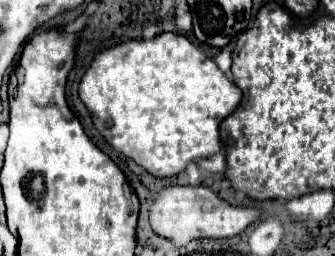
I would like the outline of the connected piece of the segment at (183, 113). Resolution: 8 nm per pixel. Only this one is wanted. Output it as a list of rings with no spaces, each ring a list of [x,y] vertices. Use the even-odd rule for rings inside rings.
[[[165,32],[151,40],[129,40],[99,52],[79,84],[79,98],[87,106],[95,128],[119,152],[135,160],[157,178],[181,174],[187,164],[223,152],[219,124],[235,112],[243,92],[223,74],[217,64],[193,46],[183,34]]]

